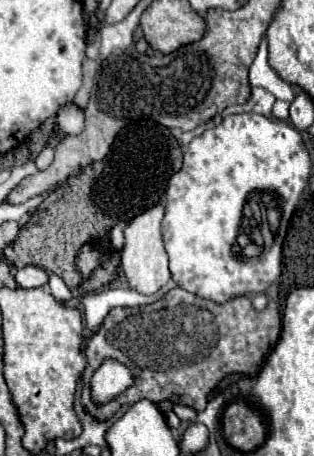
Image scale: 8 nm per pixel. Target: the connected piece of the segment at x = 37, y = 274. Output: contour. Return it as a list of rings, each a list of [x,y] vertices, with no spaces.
[[[24,267],[16,273],[16,281],[20,283],[20,287],[24,289],[32,289],[32,287],[44,287],[48,283],[48,271],[40,269],[40,267]]]

